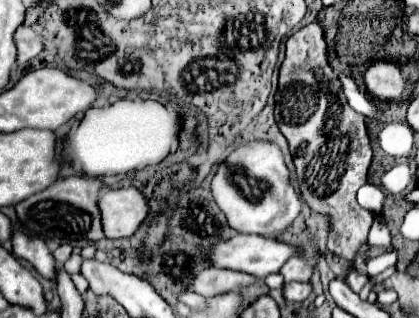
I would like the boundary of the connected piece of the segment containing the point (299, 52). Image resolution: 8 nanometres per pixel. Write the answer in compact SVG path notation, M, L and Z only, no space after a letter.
M318 23L298 29L286 41L286 59L280 67L280 85L274 97L274 117L290 145L300 195L314 213L328 217L328 251L352 261L372 225L372 213L356 201L356 191L368 181L372 145L364 117L348 107L342 83L328 65L326 41Z

